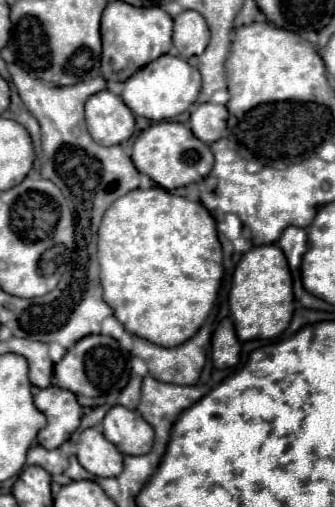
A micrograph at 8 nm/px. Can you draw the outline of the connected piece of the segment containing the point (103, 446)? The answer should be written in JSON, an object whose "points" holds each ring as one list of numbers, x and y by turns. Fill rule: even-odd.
{"points":[[95,428,81,432,77,460,95,476,119,476,123,470,123,454]]}

